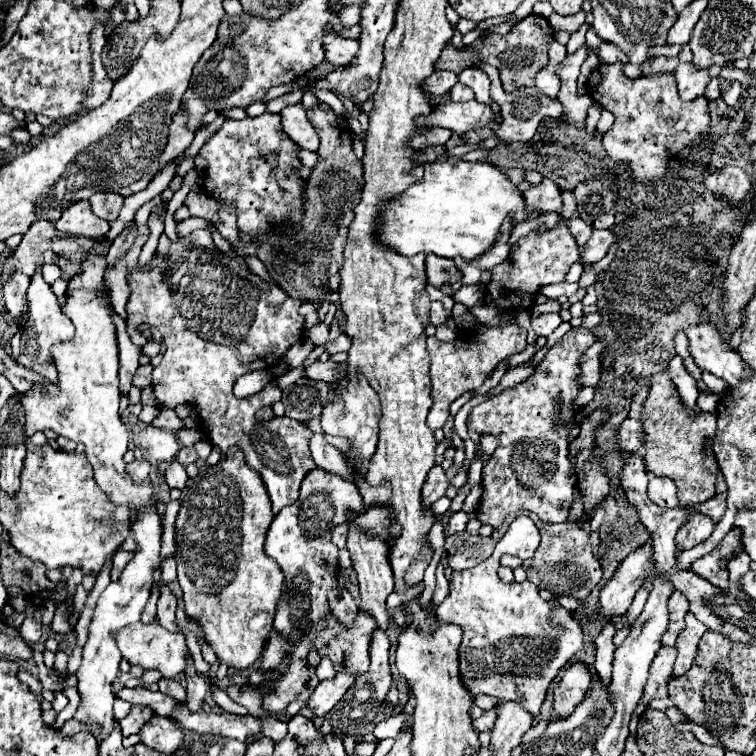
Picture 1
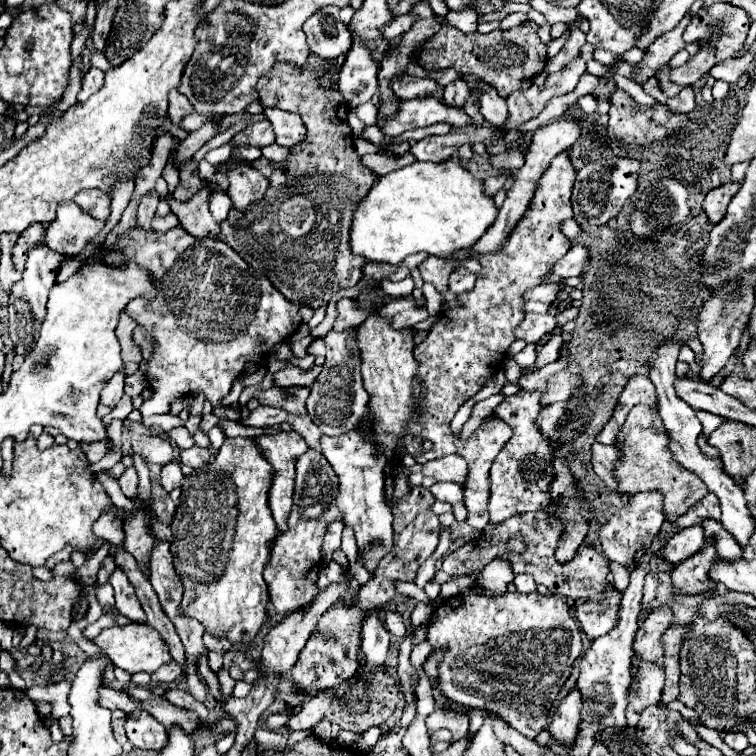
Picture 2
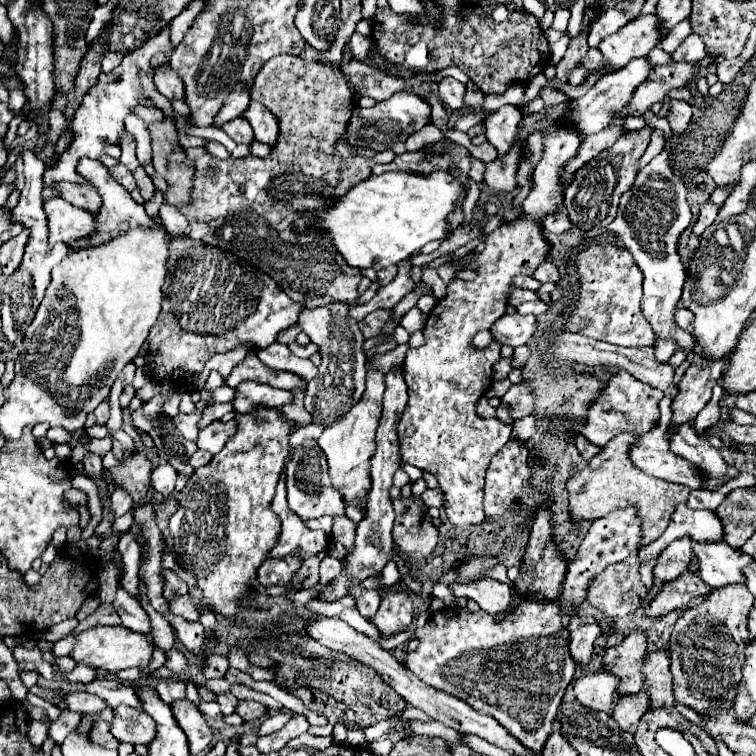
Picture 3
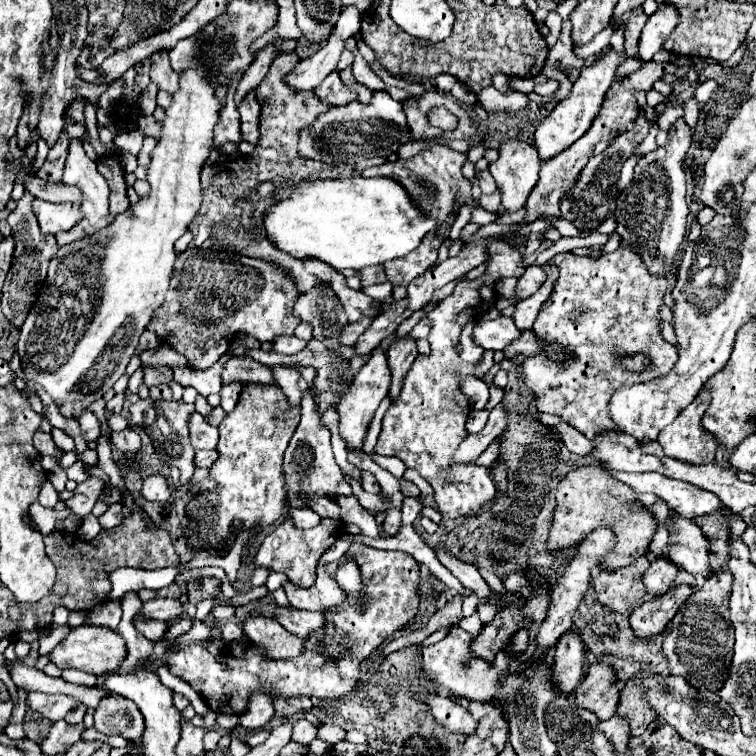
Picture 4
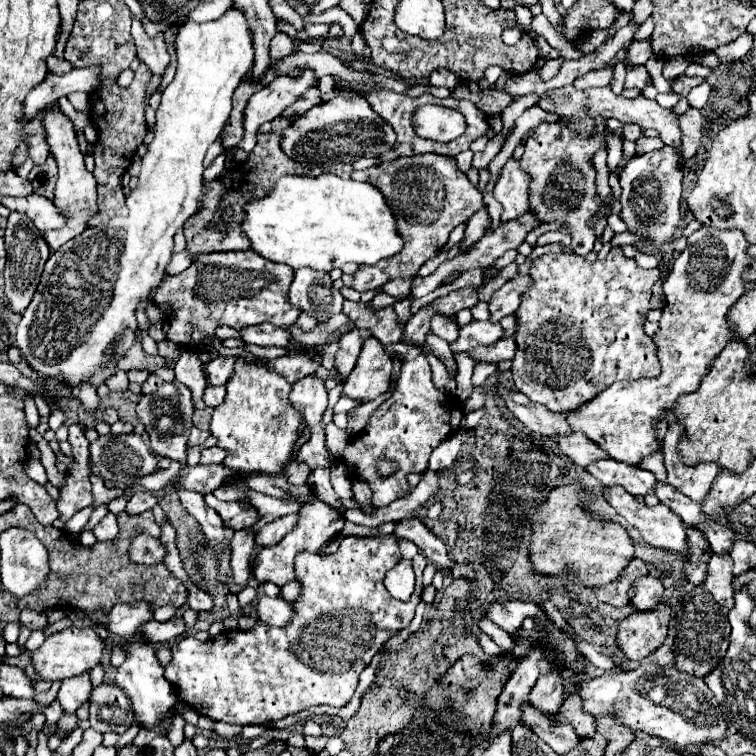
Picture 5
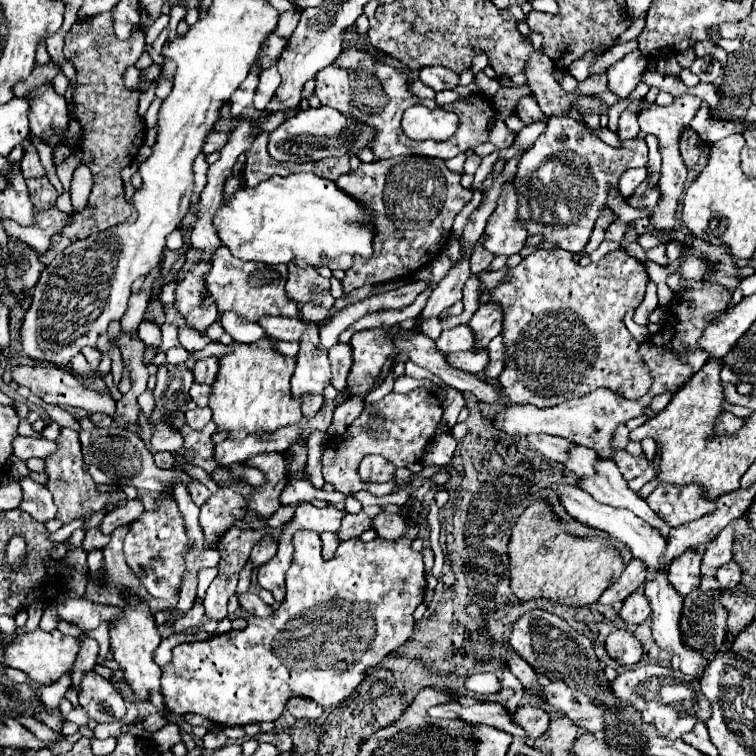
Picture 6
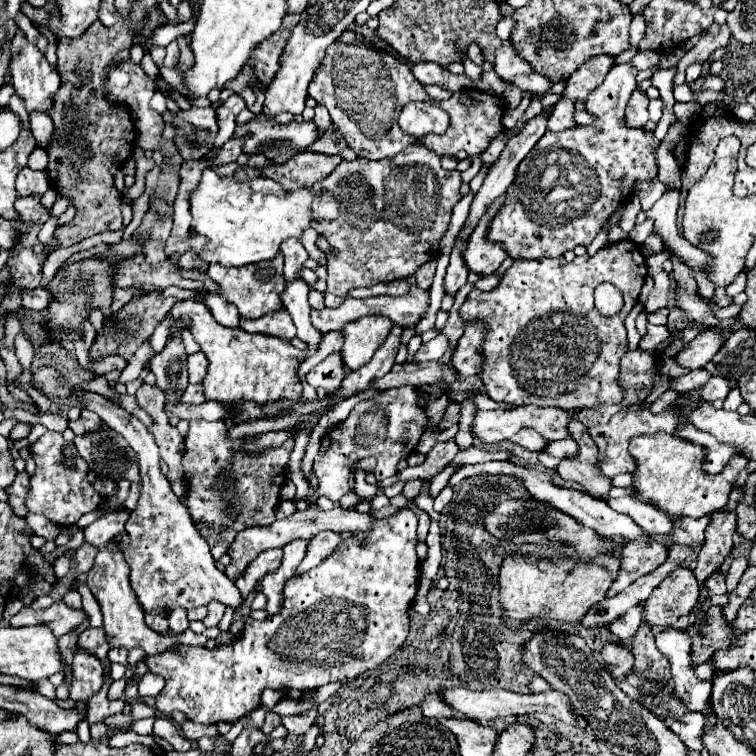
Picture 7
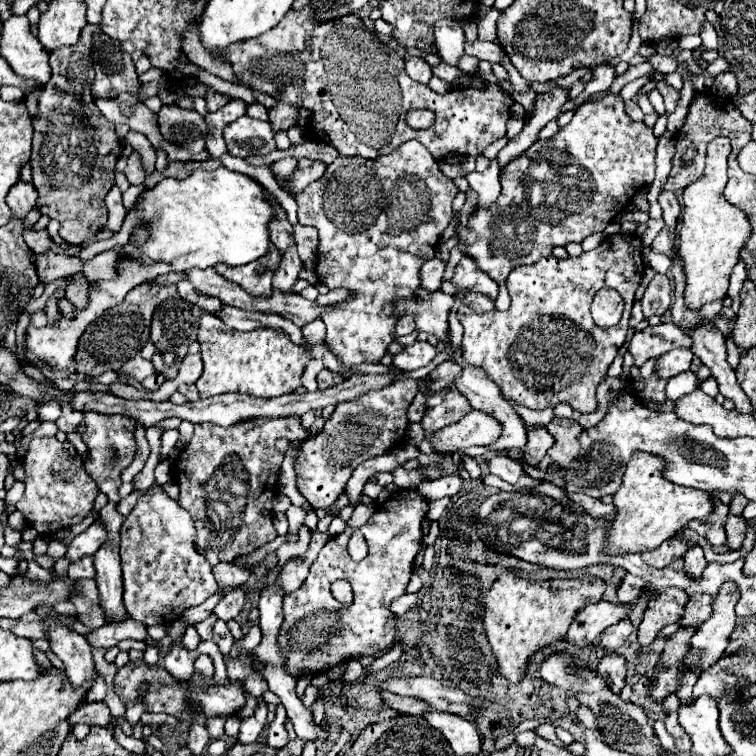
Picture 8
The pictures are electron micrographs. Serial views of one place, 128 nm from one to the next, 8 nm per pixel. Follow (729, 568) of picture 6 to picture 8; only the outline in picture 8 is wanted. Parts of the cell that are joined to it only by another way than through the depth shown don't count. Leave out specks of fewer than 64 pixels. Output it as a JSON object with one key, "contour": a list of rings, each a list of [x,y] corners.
{"contour":[[[694,594],[688,598],[688,604],[684,608],[684,616],[678,620],[682,628],[688,626],[700,626],[710,614],[708,614],[708,604],[712,602],[712,596],[708,594]]]}

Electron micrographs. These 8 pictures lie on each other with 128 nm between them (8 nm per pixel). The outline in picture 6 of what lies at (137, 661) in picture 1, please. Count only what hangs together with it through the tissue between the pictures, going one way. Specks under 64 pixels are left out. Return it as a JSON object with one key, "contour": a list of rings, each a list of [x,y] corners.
{"contour":[[[34,630],[24,636],[12,636],[6,644],[4,650],[4,666],[8,668],[18,668],[28,674],[28,678],[40,686],[50,686],[54,684],[64,672],[72,670],[76,654],[80,650],[80,642],[72,636],[64,636],[60,630],[44,632],[44,630]]]}

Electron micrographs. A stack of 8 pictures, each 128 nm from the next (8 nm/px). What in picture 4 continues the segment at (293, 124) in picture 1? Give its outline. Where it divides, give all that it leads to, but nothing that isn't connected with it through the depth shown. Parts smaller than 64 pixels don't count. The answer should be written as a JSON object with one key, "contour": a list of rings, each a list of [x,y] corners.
{"contour":[[[254,90],[244,96],[244,100],[242,100],[240,106],[238,106],[238,112],[240,112],[240,134],[242,134],[242,140],[256,144],[258,134],[260,134],[260,132],[258,132],[260,104],[258,104],[258,100],[256,100]]]}

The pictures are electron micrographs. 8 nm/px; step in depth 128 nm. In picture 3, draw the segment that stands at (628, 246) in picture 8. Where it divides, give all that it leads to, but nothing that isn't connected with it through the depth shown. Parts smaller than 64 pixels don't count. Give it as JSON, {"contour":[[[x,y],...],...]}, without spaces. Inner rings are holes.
{"contour":[[[590,246],[576,258],[576,272],[580,282],[580,294],[568,322],[566,332],[578,332],[596,340],[623,347],[643,347],[656,344],[656,334],[650,322],[640,312],[642,298],[642,272],[636,266],[632,254],[626,248],[616,246]],[[621,370],[612,374],[610,380],[606,382],[606,388],[602,390],[602,396],[598,396],[588,408],[588,416],[584,420],[584,436],[592,444],[602,448],[604,444],[608,444],[608,440],[612,440],[622,432],[632,432],[632,434],[649,432],[660,418],[659,403],[662,396],[664,396],[662,390],[656,390],[632,378],[626,371]]]}

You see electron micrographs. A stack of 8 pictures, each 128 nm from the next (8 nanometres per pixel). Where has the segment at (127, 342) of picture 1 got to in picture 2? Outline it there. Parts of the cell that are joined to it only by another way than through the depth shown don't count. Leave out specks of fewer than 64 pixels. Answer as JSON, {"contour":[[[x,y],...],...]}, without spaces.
{"contour":[[[118,372],[116,376],[112,376],[112,380],[104,386],[104,392],[100,396],[100,404],[98,404],[98,416],[104,418],[108,412],[112,412],[112,408],[120,402],[122,394],[124,394],[124,372]]]}

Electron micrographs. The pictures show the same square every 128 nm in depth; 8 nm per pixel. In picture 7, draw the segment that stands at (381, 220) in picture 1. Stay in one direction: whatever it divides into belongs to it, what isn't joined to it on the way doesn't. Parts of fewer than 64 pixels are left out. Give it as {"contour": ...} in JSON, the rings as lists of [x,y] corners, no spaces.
{"contour":[[[204,170],[198,188],[190,194],[190,234],[188,238],[176,238],[170,236],[166,240],[164,252],[166,256],[184,254],[188,250],[194,250],[204,262],[208,264],[220,264],[220,266],[246,266],[250,262],[260,260],[272,260],[276,252],[280,250],[280,242],[296,236],[302,236],[302,230],[310,226],[310,204],[314,200],[314,194],[310,188],[300,188],[294,192],[286,192],[278,182],[272,178],[260,176],[252,180],[238,180],[236,176],[218,176],[214,170]]]}

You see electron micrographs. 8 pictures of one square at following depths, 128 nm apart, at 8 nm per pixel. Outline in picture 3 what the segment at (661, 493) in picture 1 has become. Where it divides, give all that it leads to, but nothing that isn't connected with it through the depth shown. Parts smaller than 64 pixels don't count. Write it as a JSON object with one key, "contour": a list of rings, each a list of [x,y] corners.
{"contour":[[[622,508],[620,512],[610,512],[598,518],[596,522],[592,522],[586,538],[582,540],[574,560],[568,564],[568,570],[566,570],[566,580],[562,584],[562,592],[558,598],[562,606],[562,616],[570,616],[572,610],[584,602],[588,586],[598,572],[602,572],[610,564],[616,564],[636,554],[638,544],[640,544],[640,522],[636,520],[636,508]]]}

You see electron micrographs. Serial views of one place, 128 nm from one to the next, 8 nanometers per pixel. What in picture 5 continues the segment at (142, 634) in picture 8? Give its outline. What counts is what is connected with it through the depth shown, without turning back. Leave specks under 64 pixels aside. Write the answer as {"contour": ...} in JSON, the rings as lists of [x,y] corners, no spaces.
{"contour":[[[82,672],[74,678],[64,680],[60,686],[60,692],[58,692],[58,700],[64,708],[64,712],[76,712],[88,700],[90,690],[92,690],[92,682],[90,682],[88,672]]]}

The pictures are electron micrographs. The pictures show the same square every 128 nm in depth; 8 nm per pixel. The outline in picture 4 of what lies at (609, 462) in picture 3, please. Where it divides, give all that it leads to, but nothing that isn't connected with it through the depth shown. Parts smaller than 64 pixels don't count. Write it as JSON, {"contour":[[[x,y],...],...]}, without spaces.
{"contour":[[[592,464],[568,472],[566,478],[556,488],[556,508],[552,514],[552,526],[546,540],[546,550],[552,556],[556,556],[564,548],[578,546],[596,528],[608,526],[616,536],[616,546],[608,556],[600,560],[600,568],[606,572],[616,572],[618,568],[636,562],[648,550],[648,544],[656,532],[656,518],[646,508],[634,514],[628,512],[628,502],[638,502],[636,492],[624,486],[622,482],[614,480],[606,468]]]}

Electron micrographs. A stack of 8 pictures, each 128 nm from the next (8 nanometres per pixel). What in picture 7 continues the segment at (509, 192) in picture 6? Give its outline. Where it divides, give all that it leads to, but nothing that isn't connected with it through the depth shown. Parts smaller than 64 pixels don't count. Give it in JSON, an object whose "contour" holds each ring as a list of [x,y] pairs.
{"contour":[[[505,195],[500,196],[492,202],[492,206],[486,208],[486,214],[478,220],[478,226],[474,228],[466,250],[462,252],[464,264],[468,268],[468,272],[472,274],[480,274],[480,276],[490,276],[498,270],[498,266],[506,260],[504,250],[496,248],[496,244],[488,246],[484,244],[484,228],[488,228],[488,220],[492,218],[492,214],[498,212],[498,208],[502,208],[505,202]]]}

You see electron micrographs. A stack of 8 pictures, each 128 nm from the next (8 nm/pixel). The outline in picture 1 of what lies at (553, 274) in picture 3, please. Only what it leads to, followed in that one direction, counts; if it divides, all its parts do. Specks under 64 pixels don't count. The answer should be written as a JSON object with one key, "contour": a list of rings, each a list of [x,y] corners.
{"contour":[[[592,230],[592,236],[590,240],[580,248],[580,258],[578,262],[582,266],[586,264],[594,264],[598,260],[602,260],[606,254],[608,254],[608,248],[610,244],[616,240],[618,236],[612,234],[610,230]]]}

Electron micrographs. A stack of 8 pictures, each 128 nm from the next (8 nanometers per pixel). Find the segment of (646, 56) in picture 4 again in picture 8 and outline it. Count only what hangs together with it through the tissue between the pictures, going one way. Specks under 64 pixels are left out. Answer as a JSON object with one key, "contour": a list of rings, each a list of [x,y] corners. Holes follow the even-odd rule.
{"contour":[[[608,94],[606,98],[602,98],[602,100],[598,100],[598,102],[584,102],[584,104],[576,110],[576,114],[574,114],[574,118],[570,120],[570,124],[564,126],[550,142],[548,142],[548,140],[538,140],[536,144],[532,144],[532,148],[528,148],[528,152],[524,152],[524,156],[514,158],[510,164],[506,164],[506,166],[502,168],[502,172],[500,172],[502,194],[500,194],[498,200],[496,200],[494,204],[490,204],[488,208],[480,208],[480,206],[478,206],[478,210],[468,218],[468,224],[466,224],[466,226],[460,230],[460,234],[458,234],[458,244],[466,246],[466,248],[460,248],[462,254],[470,256],[470,258],[476,262],[476,266],[478,266],[484,274],[488,274],[494,282],[506,282],[506,278],[508,278],[508,274],[512,272],[512,268],[522,266],[522,264],[532,264],[532,262],[536,262],[536,260],[540,260],[540,258],[552,254],[552,248],[554,248],[554,246],[564,246],[564,244],[568,244],[568,242],[582,242],[586,236],[596,234],[596,232],[602,232],[612,220],[616,220],[616,218],[626,210],[626,206],[630,204],[632,196],[640,190],[640,186],[652,184],[652,180],[654,180],[654,168],[656,168],[656,166],[654,166],[656,144],[658,144],[658,140],[656,140],[656,136],[652,134],[652,128],[646,128],[644,122],[634,122],[630,116],[626,116],[626,112],[624,112],[624,102],[620,100],[620,96]],[[568,166],[576,166],[576,178],[560,178],[558,184],[554,184],[554,186],[540,186],[540,182],[550,182],[552,178],[556,180],[556,178],[558,178],[558,176],[556,176],[558,170],[568,168]]]}

